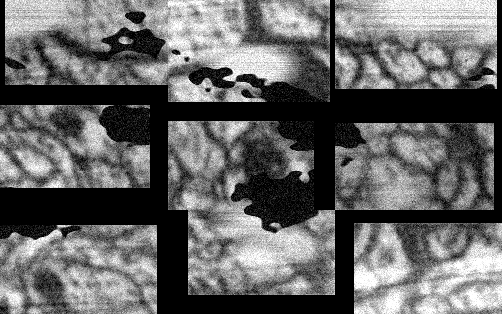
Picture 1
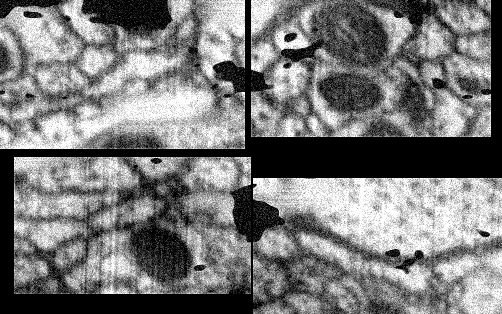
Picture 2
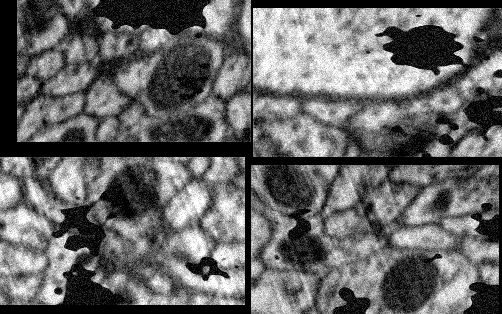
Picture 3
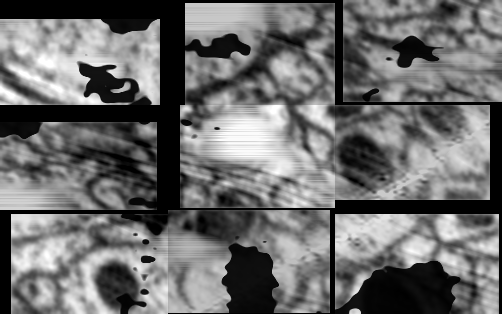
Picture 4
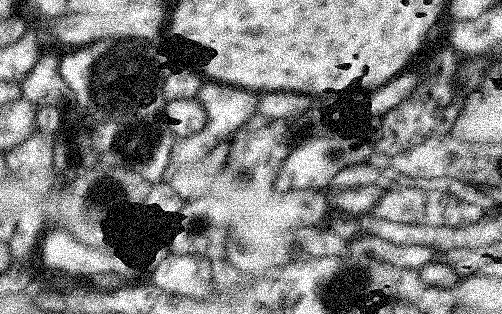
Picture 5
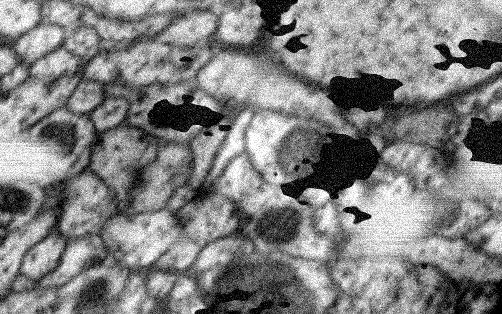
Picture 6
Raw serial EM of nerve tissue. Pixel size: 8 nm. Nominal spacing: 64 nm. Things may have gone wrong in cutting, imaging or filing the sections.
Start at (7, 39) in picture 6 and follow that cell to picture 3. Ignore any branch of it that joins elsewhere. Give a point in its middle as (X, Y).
(27, 21)

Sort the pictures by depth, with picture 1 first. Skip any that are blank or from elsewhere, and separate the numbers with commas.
1, 5, 2, 3, 4, 6

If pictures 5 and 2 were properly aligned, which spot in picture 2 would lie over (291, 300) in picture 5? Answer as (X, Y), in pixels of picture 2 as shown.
(219, 263)

